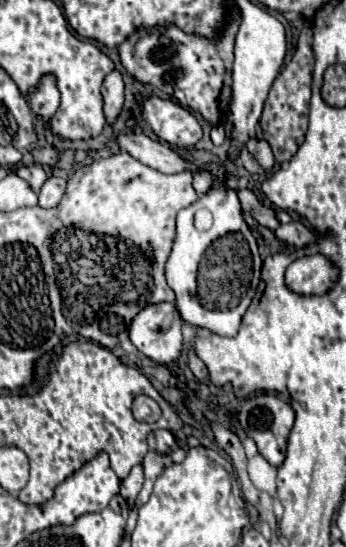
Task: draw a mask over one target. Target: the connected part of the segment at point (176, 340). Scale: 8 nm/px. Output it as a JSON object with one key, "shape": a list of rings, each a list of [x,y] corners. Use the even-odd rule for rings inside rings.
{"shape":[[[171,302],[145,306],[129,324],[135,348],[157,364],[171,364],[181,354],[181,316]]]}

